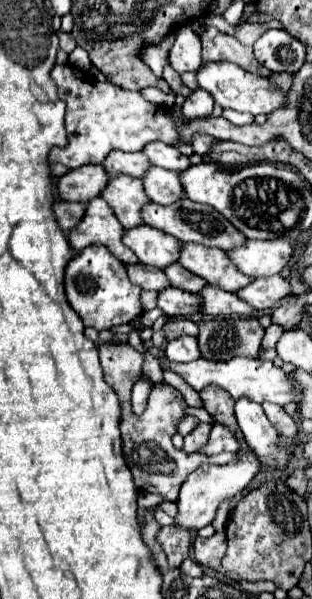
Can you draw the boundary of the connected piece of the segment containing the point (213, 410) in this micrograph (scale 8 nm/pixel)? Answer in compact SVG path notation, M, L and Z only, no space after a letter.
M207 386L207 390L203 390L199 396L203 398L203 406L215 418L215 422L235 430L235 434L241 442L241 450L243 450L247 444L243 440L243 434L241 434L237 420L235 420L235 414L233 414L233 402L235 400L225 390L219 390L219 386Z

